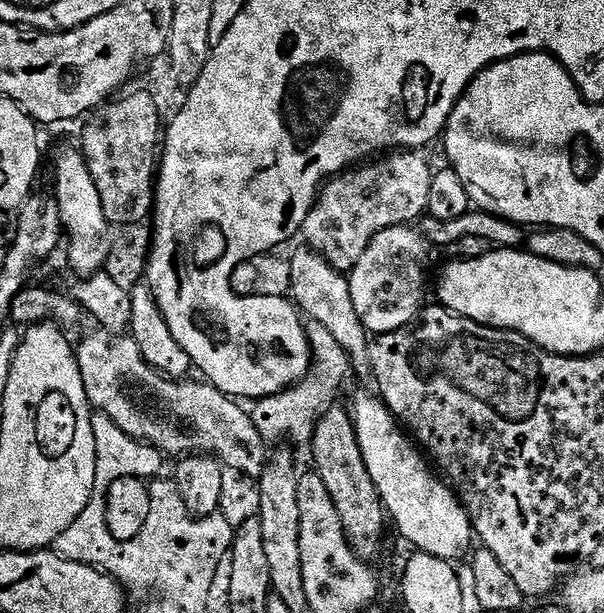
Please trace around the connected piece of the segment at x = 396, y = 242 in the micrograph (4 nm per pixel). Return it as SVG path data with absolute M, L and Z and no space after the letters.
M399 224L370 238L366 254L358 258L348 276L354 310L369 333L393 332L416 319L425 307L424 291L428 288L428 255L434 248L416 226Z

